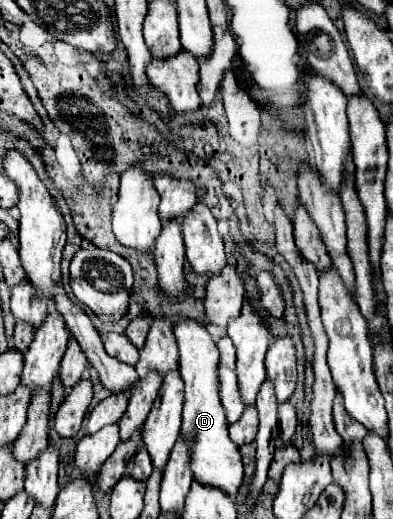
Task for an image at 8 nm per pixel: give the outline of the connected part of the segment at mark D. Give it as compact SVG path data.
M180 317L174 325L174 335L180 349L180 373L186 385L182 431L190 445L194 479L204 485L218 487L230 495L236 495L238 487L244 483L244 467L238 447L228 437L226 411L222 409L218 397L218 347L206 327L200 325L196 319Z

